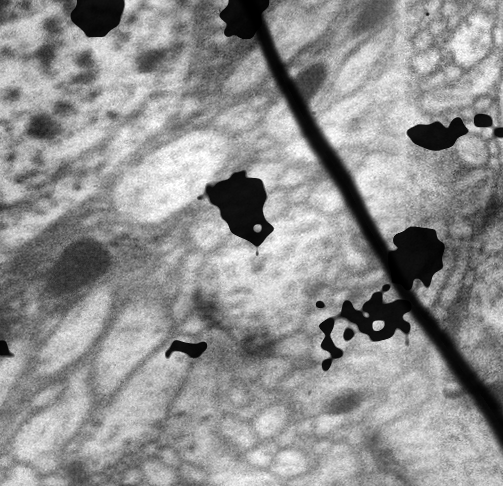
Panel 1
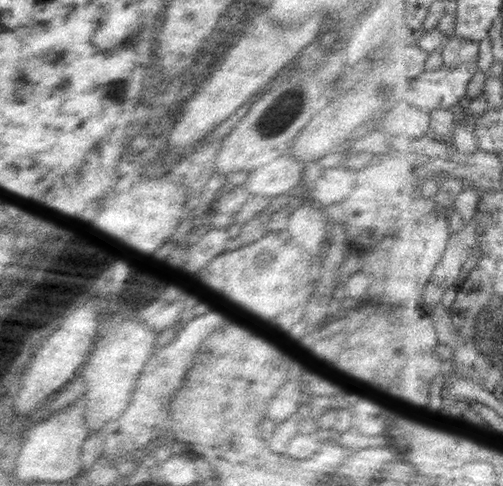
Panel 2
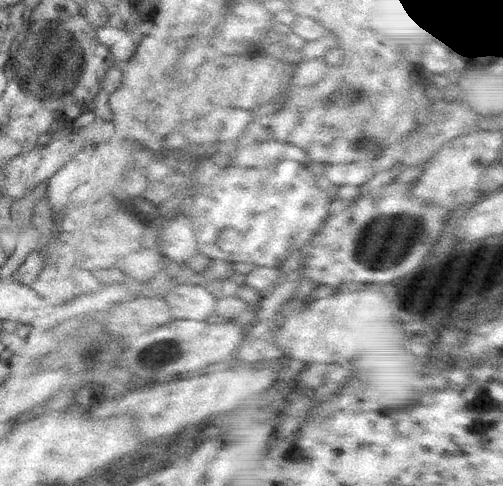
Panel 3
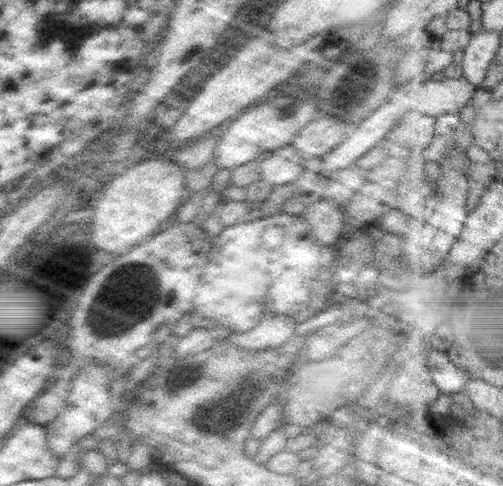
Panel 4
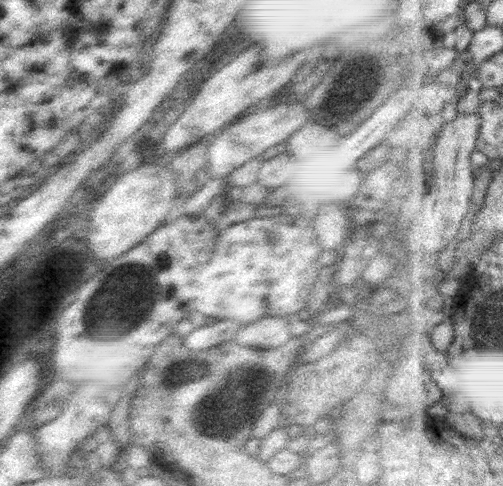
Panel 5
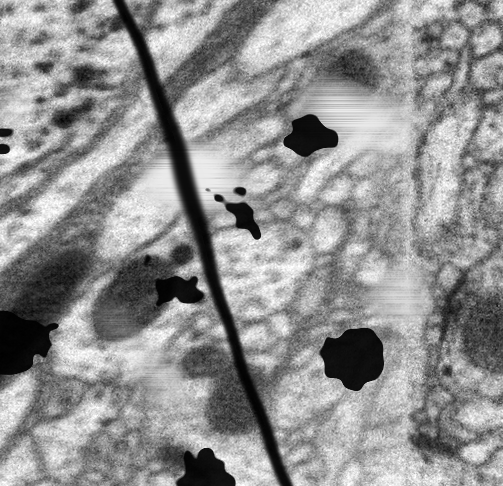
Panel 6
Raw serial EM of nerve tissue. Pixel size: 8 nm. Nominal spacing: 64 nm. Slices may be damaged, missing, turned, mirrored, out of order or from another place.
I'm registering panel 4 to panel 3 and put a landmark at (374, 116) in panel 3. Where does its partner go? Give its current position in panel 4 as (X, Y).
(188, 408)

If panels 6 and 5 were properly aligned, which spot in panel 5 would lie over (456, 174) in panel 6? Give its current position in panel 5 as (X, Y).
(465, 171)

